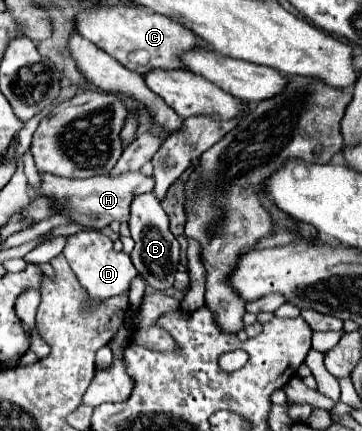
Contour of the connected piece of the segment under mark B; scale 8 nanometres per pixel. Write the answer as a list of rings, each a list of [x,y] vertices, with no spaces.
[[[153,193],[137,195],[133,199],[129,229],[131,229],[131,237],[135,241],[131,259],[133,259],[139,275],[143,275],[147,285],[151,285],[157,291],[165,291],[165,289],[173,287],[173,277],[175,277],[177,265],[179,265],[179,243],[171,235],[169,217]]]

